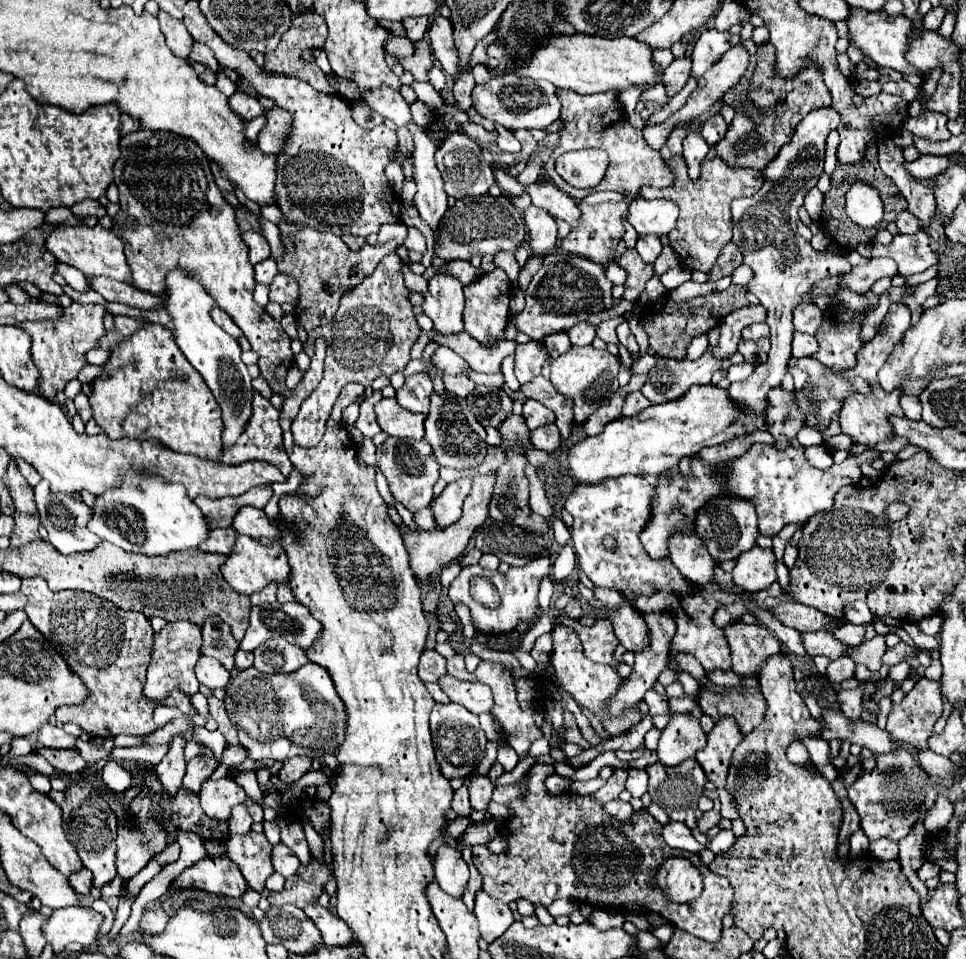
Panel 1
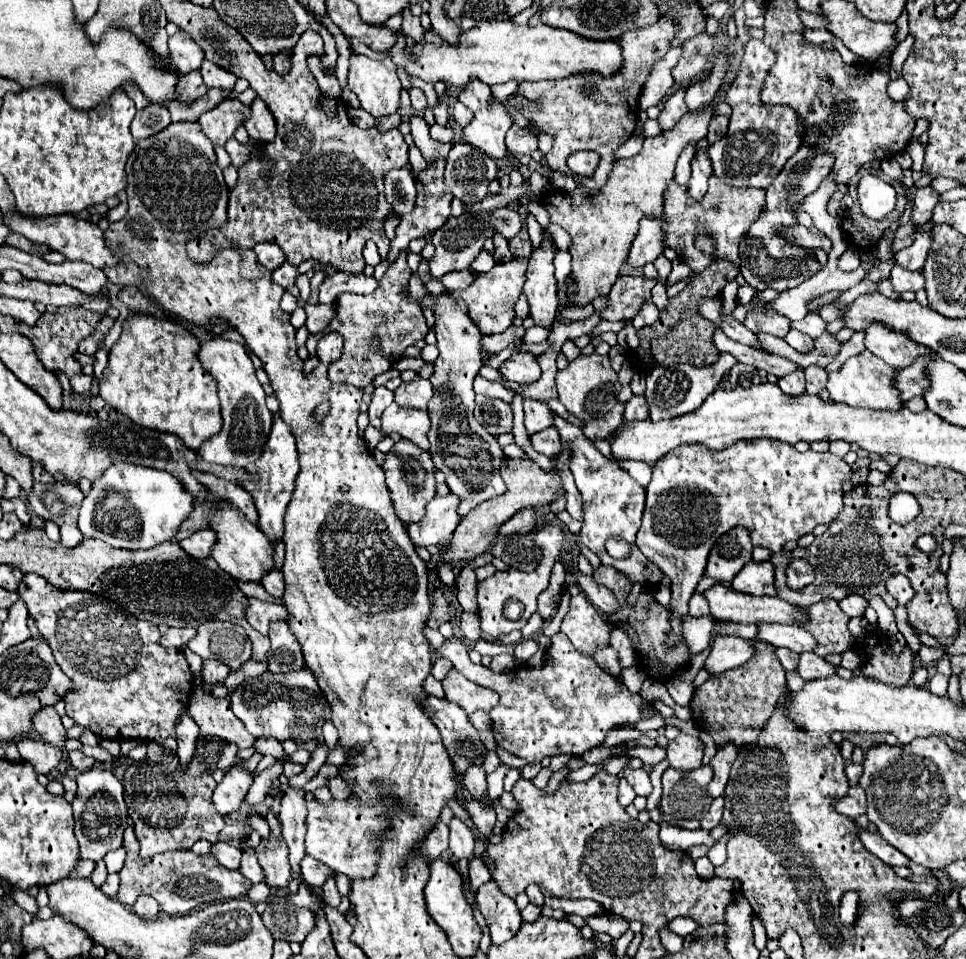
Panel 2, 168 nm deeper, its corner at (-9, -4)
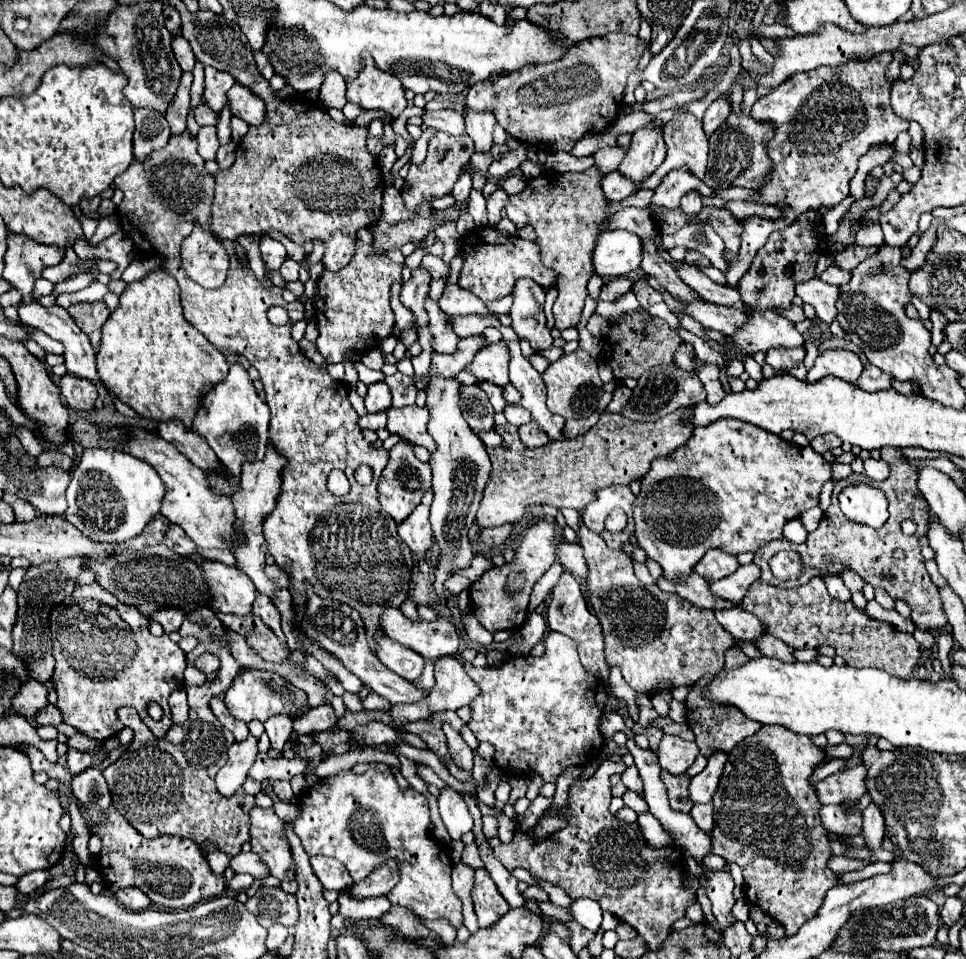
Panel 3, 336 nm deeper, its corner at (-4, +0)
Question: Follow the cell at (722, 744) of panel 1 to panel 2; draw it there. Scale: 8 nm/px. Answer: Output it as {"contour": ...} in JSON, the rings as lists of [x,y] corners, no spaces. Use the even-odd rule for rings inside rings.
{"contour":[[[729,745],[729,747],[721,747],[717,751],[717,755],[711,761],[711,769],[713,769],[713,779],[709,783],[709,795],[715,799],[719,795],[723,795],[723,789],[727,785],[729,779],[729,769],[733,765],[733,759],[737,757],[737,747]]]}

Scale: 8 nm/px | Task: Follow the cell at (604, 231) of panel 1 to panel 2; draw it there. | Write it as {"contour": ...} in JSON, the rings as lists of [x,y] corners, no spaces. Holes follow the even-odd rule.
{"contour":[[[709,105],[705,111],[701,111],[701,115],[683,115],[681,123],[677,123],[669,135],[645,139],[641,153],[613,163],[607,183],[601,189],[577,185],[571,193],[547,189],[539,197],[539,203],[547,209],[551,223],[561,225],[571,235],[571,245],[567,251],[573,257],[573,287],[569,287],[569,301],[573,305],[585,307],[613,287],[619,277],[619,269],[625,263],[625,251],[629,251],[629,243],[633,243],[639,231],[639,221],[643,217],[663,215],[663,193],[673,179],[675,163],[689,143],[697,143],[707,135],[711,117],[713,109]]]}

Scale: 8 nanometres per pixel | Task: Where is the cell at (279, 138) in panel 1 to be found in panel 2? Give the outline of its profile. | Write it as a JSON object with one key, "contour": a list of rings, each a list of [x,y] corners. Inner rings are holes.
{"contour":[[[255,99],[249,105],[249,115],[243,119],[243,127],[247,129],[249,137],[257,143],[269,143],[273,141],[275,135],[275,123],[273,117],[269,115],[269,109],[261,99]]]}

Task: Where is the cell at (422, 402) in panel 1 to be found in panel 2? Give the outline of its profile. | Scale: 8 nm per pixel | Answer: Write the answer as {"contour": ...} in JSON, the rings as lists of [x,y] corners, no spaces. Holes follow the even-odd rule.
{"contour":[[[415,375],[413,381],[401,383],[395,389],[395,403],[401,407],[415,407],[415,409],[427,409],[429,399],[433,397],[433,387],[429,379],[421,379]]]}

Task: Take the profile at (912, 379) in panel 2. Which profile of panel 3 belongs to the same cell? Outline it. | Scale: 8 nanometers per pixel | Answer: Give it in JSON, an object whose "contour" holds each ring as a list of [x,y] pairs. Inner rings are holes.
{"contour":[[[870,363],[864,365],[864,371],[858,379],[858,387],[866,391],[878,391],[878,389],[890,389],[892,387],[892,377],[884,375],[878,367],[872,367]]]}

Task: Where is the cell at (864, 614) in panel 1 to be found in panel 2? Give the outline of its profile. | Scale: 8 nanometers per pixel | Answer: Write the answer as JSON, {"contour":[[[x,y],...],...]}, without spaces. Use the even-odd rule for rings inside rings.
{"contour":[[[847,595],[845,599],[839,601],[839,607],[849,615],[849,617],[861,617],[865,613],[865,607],[867,607],[867,601],[861,597],[861,595]]]}

